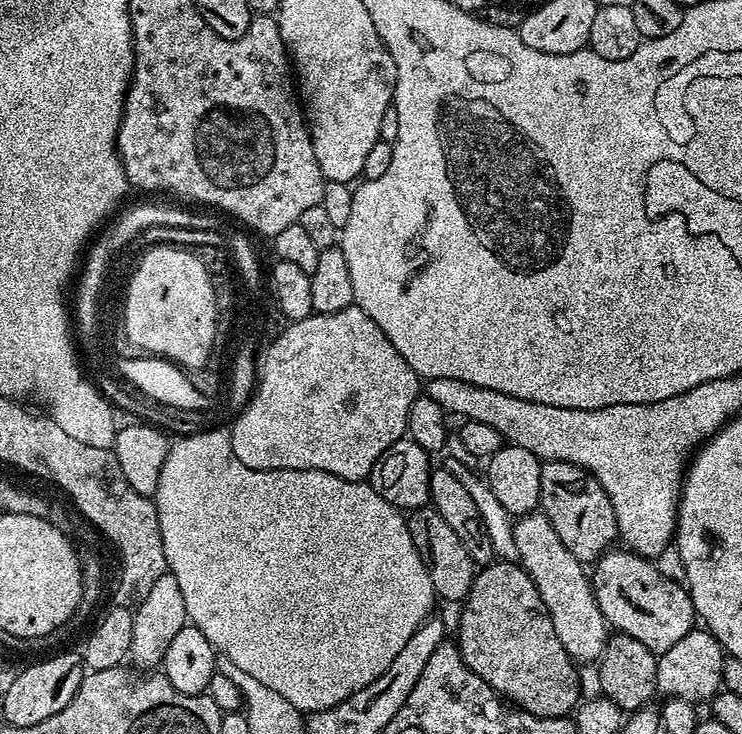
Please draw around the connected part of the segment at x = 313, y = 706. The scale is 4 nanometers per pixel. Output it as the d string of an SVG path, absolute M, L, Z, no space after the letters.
M212 428L209 432L201 430L193 432L191 436L181 436L169 447L168 459L164 461L160 477L156 483L154 499L158 510L158 522L162 530L162 550L166 550L168 571L174 574L174 578L178 578L178 586L182 590L182 598L186 602L186 614L191 624L198 630L202 630L202 634L206 634L206 638L212 643L213 648L216 649L219 655L230 658L230 662L235 662L241 670L246 670L246 674L251 674L252 677L258 678L258 682L262 682L262 686L270 686L270 690L282 694L282 698L286 698L286 702L290 702L290 706L294 706L302 714L330 710L334 706L341 704L346 698L350 698L358 690L370 686L370 682L374 682L374 678L382 675L390 666L390 662L394 662L394 658L398 658L398 654L402 654L406 642L410 642L410 638L418 631L421 624L429 619L431 612L428 611L431 610L432 603L437 603L438 597L436 591L432 589L428 566L414 546L414 538L410 538L405 513L401 509L395 508L390 502L386 502L386 498L382 498L382 494L378 494L372 488L371 483L362 480L343 480L334 474L326 474L322 470L286 470L285 468L282 470L254 470L253 468L248 468L246 462L242 462L242 458L234 452L234 446L231 444L231 434L224 428L223 430Z

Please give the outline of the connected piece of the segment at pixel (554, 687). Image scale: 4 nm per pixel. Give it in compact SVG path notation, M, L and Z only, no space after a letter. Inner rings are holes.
M497 559L483 565L461 608L458 647L462 658L509 704L535 716L554 718L567 717L581 703L578 665L566 654L542 594L519 563Z

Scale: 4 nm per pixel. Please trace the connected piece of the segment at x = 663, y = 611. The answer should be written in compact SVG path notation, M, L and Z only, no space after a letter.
M609 550L595 561L596 573L593 571L590 576L605 620L617 633L642 642L655 654L670 650L670 646L693 631L698 620L687 587L679 579L663 576L652 565L655 563L651 559L638 556L631 550L616 551Z

